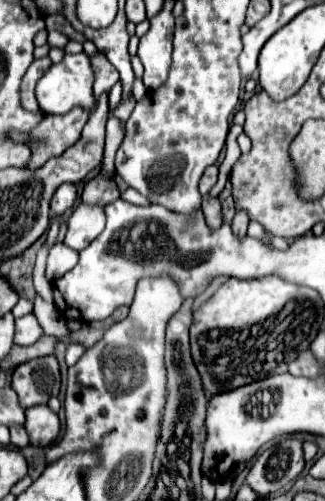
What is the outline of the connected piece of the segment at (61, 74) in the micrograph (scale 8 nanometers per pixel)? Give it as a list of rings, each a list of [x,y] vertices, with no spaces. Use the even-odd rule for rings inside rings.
[[[66,54],[62,58],[64,68],[50,68],[36,86],[36,100],[40,104],[40,110],[46,114],[66,114],[74,106],[82,106],[92,110],[94,108],[94,94],[92,94],[92,84],[94,84],[94,72],[90,66],[90,58],[82,54]]]

